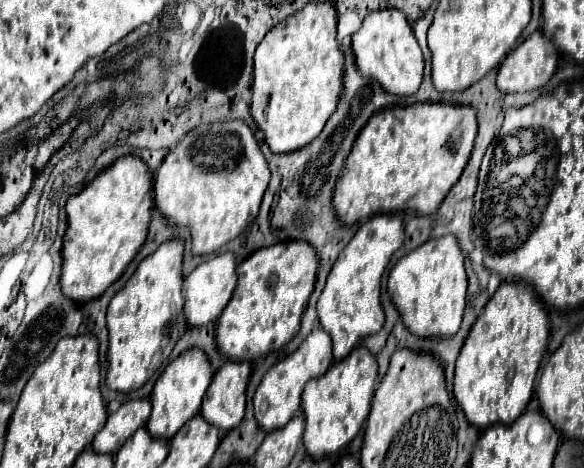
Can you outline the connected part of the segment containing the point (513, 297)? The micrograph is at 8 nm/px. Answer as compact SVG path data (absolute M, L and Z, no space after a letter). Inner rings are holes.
M504 281L476 319L456 361L452 391L474 427L482 429L492 423L510 425L526 411L548 335L548 315L536 291L522 281Z

